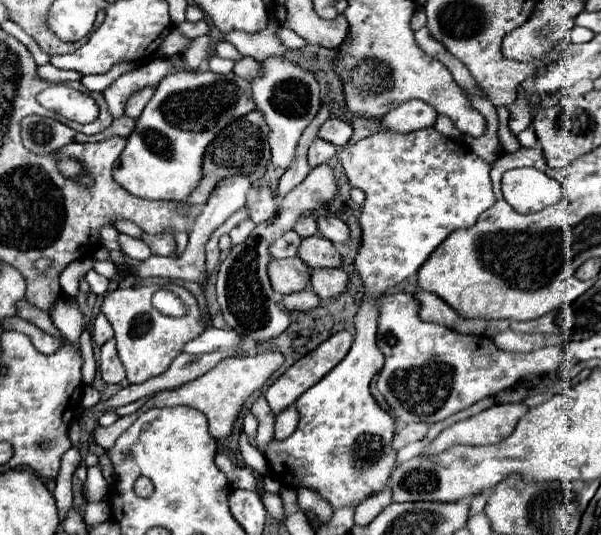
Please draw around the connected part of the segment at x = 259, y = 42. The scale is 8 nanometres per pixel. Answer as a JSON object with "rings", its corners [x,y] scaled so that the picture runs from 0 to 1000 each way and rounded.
{"rings":[[[451,37],[441,56],[414,64],[414,60],[384,60],[374,64],[374,75],[384,79],[404,105],[424,108],[424,112],[444,112],[448,105],[474,105],[481,90],[464,75],[461,67],[464,45]]]}

